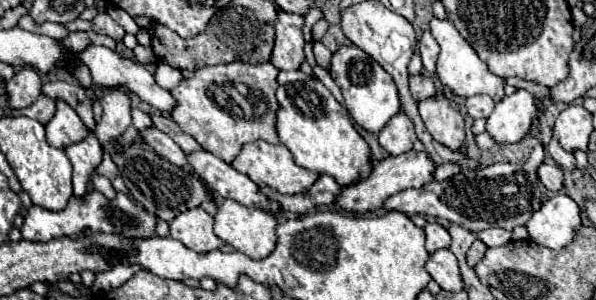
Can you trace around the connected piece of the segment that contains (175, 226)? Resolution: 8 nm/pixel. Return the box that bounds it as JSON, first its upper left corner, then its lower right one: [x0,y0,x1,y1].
[169,207,225,253]

